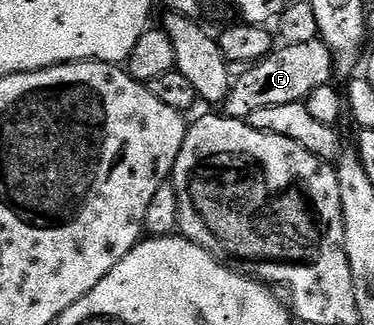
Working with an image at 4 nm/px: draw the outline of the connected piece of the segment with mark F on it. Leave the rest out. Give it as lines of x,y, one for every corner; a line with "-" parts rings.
320,38
301,45
283,45
251,64
249,73
237,77
222,101
221,111
229,119
246,121
257,109
270,109
272,105
293,105
307,100
313,89
328,86
333,79
331,50

